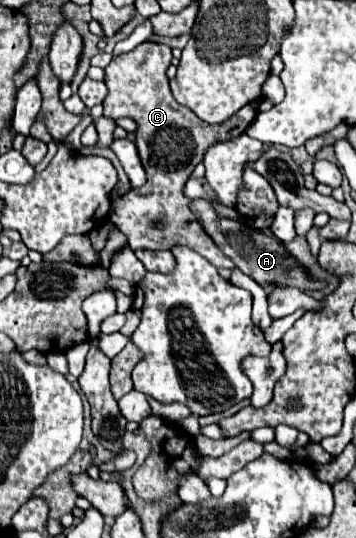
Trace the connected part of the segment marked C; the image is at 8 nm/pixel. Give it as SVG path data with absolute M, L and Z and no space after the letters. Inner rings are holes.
M143 42L131 52L115 56L105 68L105 84L109 88L109 94L103 102L105 116L127 116L135 120L135 146L147 172L147 182L141 188L131 188L125 196L113 202L109 218L127 236L131 250L171 250L173 246L181 244L201 254L215 268L233 270L235 264L227 256L223 256L217 244L207 236L207 232L203 232L199 218L191 210L193 200L183 194L183 188L195 166L203 160L207 148L211 148L211 144L241 136L255 118L255 110L251 106L243 106L223 124L207 124L199 120L187 106L181 106L173 98L169 80L165 76L169 64L169 46ZM153 218L161 218L163 226L153 226Z

